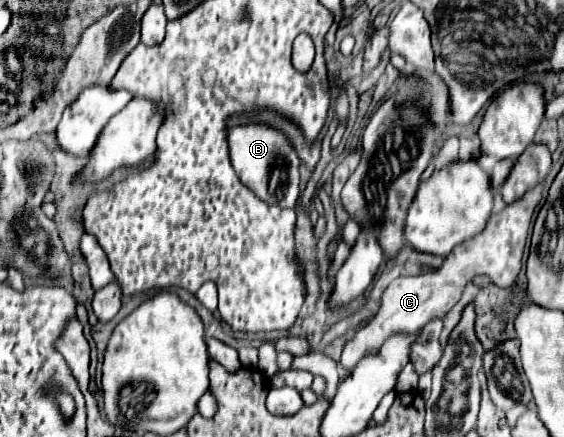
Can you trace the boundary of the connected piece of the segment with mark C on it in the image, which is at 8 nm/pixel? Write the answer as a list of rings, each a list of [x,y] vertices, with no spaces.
[[[543,183],[535,185],[535,189],[539,189],[539,193],[529,191],[529,193],[525,193],[525,197],[507,205],[501,213],[491,215],[489,221],[487,221],[487,227],[477,237],[457,245],[451,251],[451,255],[445,257],[445,261],[439,269],[421,273],[417,277],[395,279],[383,293],[383,303],[381,303],[379,313],[367,325],[363,325],[355,333],[353,339],[347,341],[347,345],[343,349],[343,355],[341,355],[341,367],[349,373],[365,353],[377,351],[379,345],[391,333],[397,333],[397,331],[415,333],[417,329],[427,325],[431,319],[445,317],[445,313],[449,313],[451,307],[455,307],[457,301],[461,299],[463,289],[477,275],[489,277],[491,283],[497,285],[497,287],[511,287],[515,283],[517,275],[519,275],[519,269],[521,269],[527,231],[529,231],[529,225],[531,225],[533,209],[537,207],[537,203],[543,197]]]

